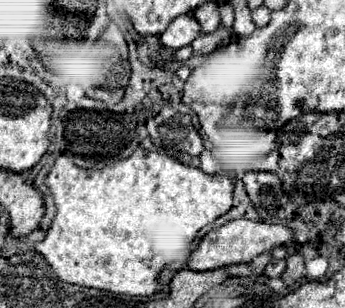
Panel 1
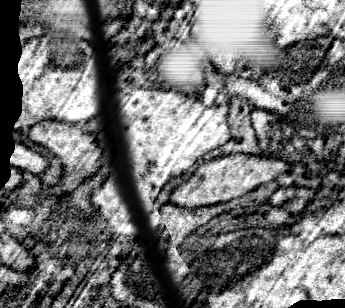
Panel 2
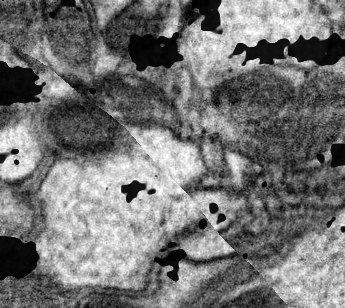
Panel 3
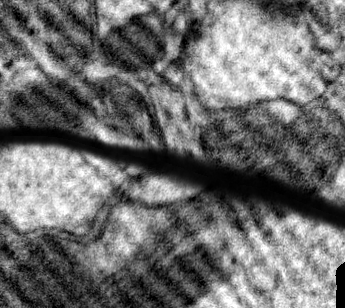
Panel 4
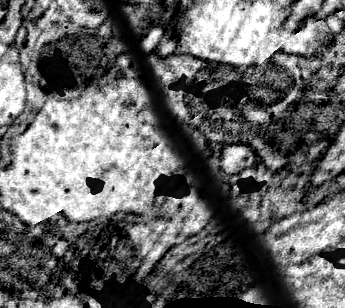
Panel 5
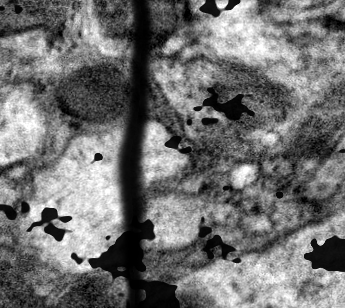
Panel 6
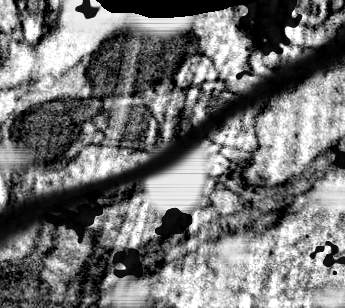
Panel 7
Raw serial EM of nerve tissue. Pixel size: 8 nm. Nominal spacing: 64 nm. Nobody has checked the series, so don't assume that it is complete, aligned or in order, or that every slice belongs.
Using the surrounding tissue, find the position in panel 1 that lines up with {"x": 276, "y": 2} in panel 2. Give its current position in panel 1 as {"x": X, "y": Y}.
{"x": 270, "y": 71}

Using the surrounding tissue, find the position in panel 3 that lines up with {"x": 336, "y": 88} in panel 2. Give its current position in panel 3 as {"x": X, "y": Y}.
{"x": 302, "y": 119}

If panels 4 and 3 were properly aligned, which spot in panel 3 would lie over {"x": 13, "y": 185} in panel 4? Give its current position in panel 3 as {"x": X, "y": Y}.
{"x": 52, "y": 249}

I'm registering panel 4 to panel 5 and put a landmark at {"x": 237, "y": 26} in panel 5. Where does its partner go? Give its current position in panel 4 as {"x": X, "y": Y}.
{"x": 247, "y": 57}

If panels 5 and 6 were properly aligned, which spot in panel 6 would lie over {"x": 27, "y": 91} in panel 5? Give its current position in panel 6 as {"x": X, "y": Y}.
{"x": 51, "y": 126}

